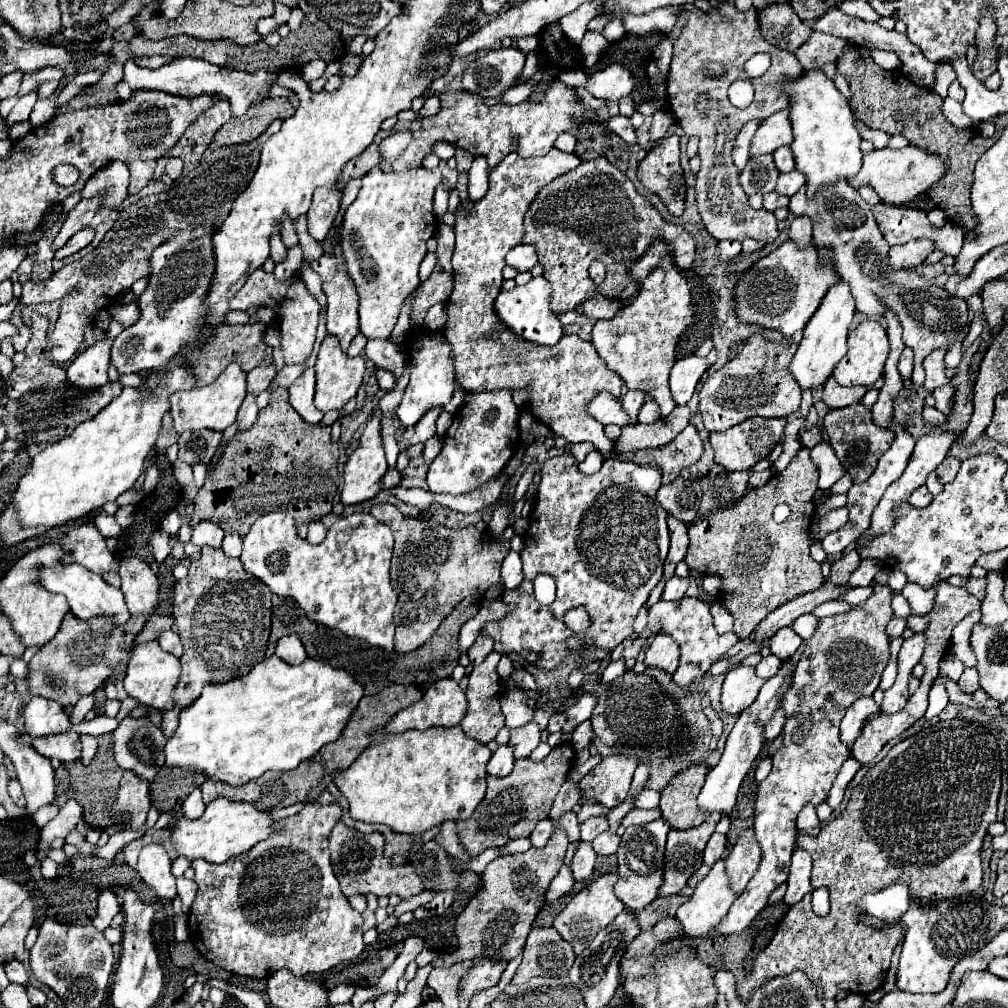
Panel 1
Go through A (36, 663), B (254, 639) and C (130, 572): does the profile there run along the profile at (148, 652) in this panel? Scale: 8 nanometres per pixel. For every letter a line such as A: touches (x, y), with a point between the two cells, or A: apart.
A: touches (129, 654)
B: touches (174, 687)
C: apart

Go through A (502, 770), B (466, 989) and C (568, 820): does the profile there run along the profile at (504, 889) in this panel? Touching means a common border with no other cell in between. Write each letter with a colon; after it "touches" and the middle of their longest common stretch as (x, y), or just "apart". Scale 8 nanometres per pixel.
A: apart
B: touches (493, 961)
C: touches (561, 828)

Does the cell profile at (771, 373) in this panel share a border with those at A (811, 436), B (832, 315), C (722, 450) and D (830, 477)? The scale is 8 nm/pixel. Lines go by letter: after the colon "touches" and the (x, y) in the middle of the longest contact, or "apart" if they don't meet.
A: apart
B: touches (791, 371)
C: touches (748, 419)
D: apart

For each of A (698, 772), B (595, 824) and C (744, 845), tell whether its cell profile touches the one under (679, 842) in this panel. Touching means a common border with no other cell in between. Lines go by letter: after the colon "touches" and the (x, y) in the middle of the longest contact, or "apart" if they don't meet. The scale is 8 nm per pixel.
A: touches (690, 828)
B: apart
C: apart

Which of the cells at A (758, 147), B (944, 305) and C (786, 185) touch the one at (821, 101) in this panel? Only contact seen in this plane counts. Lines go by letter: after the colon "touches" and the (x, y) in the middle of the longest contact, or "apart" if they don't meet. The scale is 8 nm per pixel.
A: touches (791, 126)
B: touches (821, 189)
C: touches (802, 173)

